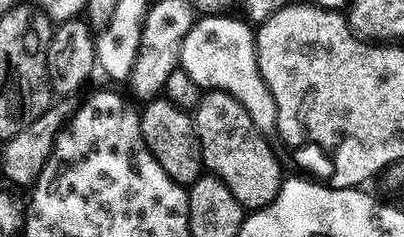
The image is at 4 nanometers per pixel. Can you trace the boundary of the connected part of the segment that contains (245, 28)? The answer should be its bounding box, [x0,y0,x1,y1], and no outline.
[178,16,278,135]

